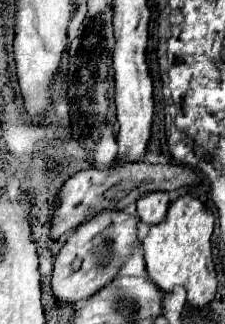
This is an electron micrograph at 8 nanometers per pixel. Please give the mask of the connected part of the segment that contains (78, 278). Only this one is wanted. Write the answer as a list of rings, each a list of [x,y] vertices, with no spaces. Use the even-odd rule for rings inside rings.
[[[103,211],[103,213],[95,215],[95,219],[91,219],[89,223],[79,225],[67,237],[65,245],[61,247],[59,255],[55,257],[55,267],[53,267],[53,275],[51,275],[51,291],[53,291],[55,299],[75,305],[75,303],[91,297],[95,291],[103,289],[107,283],[111,283],[117,277],[125,259],[131,255],[131,247],[135,243],[135,235],[137,235],[137,223],[139,223],[137,217],[131,217],[123,211]],[[103,237],[109,237],[113,241],[113,247],[107,249],[107,263],[101,265],[101,257],[105,259]]]

